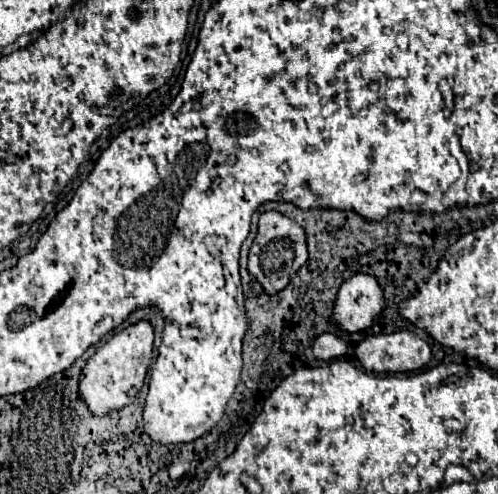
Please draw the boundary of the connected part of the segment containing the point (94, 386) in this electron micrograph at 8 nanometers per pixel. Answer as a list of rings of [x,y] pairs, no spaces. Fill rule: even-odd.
[[[137,322],[117,336],[113,336],[107,344],[103,344],[95,356],[87,360],[79,378],[79,398],[85,402],[91,414],[103,416],[115,410],[125,408],[133,402],[139,390],[145,384],[147,368],[153,358],[153,328],[149,322]]]

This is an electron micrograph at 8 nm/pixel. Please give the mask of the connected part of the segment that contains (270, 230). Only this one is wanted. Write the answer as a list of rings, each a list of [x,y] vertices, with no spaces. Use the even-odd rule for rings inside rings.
[[[263,212],[259,216],[259,230],[249,250],[247,268],[255,276],[255,280],[263,286],[269,296],[281,292],[289,280],[297,274],[297,270],[307,262],[307,242],[305,232],[297,226],[295,220],[279,214],[279,212]]]

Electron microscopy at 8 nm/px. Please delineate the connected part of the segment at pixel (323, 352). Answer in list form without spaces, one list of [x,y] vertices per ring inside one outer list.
[[[325,332],[315,340],[313,352],[315,352],[315,358],[319,358],[319,360],[331,360],[331,358],[345,356],[347,354],[347,344],[339,336]]]

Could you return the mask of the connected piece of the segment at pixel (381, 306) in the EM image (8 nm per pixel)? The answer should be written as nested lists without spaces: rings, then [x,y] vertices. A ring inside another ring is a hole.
[[[353,274],[339,292],[331,314],[331,324],[343,332],[361,332],[379,322],[387,310],[383,286],[373,274]]]

